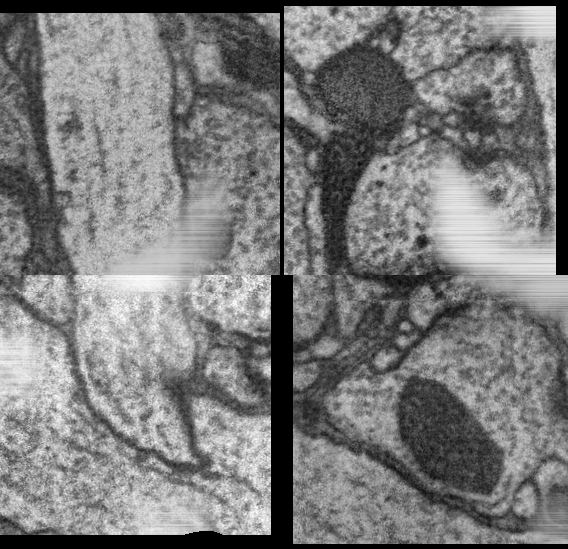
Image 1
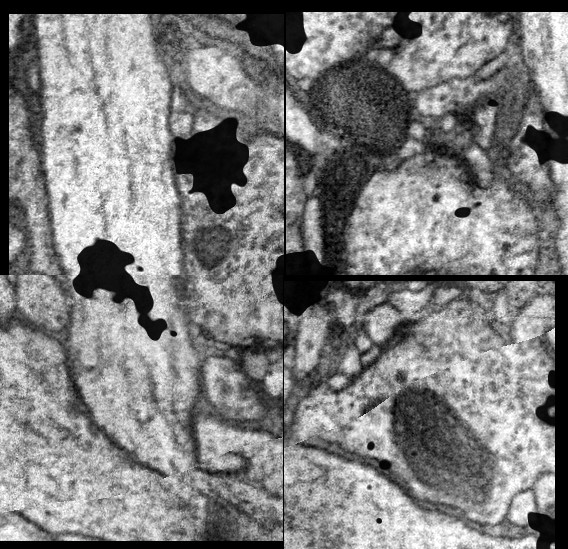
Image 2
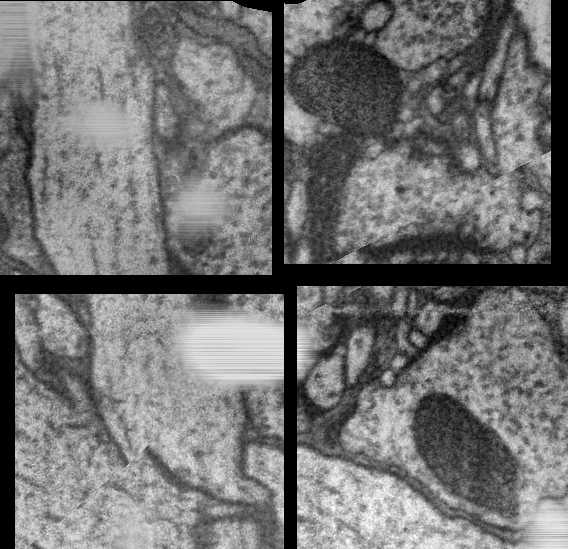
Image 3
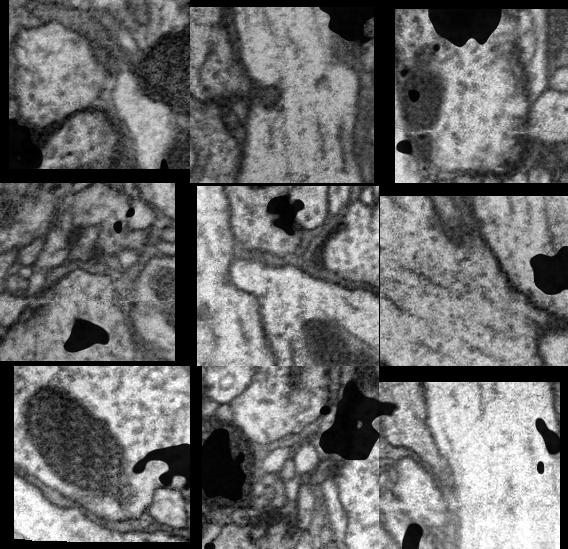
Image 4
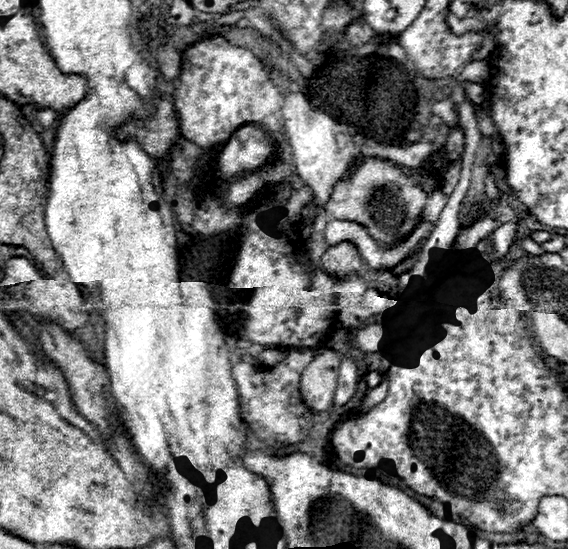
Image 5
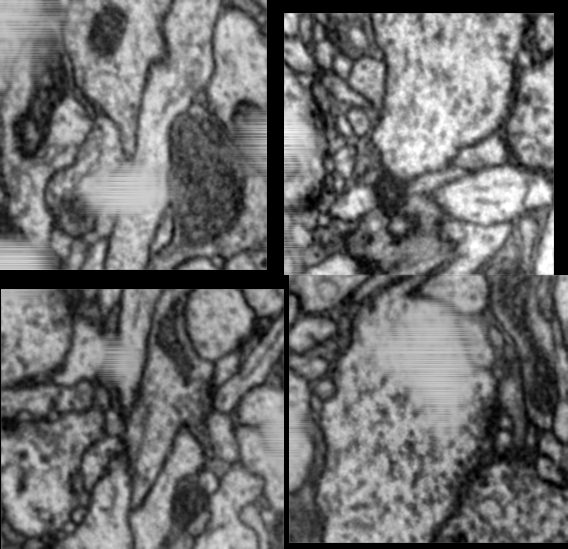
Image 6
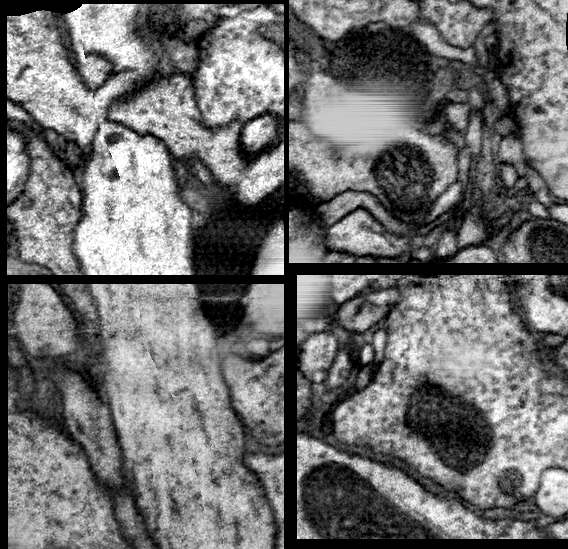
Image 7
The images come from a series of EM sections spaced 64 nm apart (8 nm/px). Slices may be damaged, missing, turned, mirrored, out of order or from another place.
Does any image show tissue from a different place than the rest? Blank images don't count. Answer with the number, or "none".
6

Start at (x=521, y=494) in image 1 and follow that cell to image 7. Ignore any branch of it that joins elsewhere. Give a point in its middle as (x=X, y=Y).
(x=557, y=495)

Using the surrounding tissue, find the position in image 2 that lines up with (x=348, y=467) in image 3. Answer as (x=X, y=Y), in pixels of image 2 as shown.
(x=326, y=463)

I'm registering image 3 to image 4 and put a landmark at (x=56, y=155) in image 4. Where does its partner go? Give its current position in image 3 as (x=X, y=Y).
(x=214, y=176)

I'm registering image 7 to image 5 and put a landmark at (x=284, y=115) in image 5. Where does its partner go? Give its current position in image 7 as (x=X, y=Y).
(x=299, y=86)

